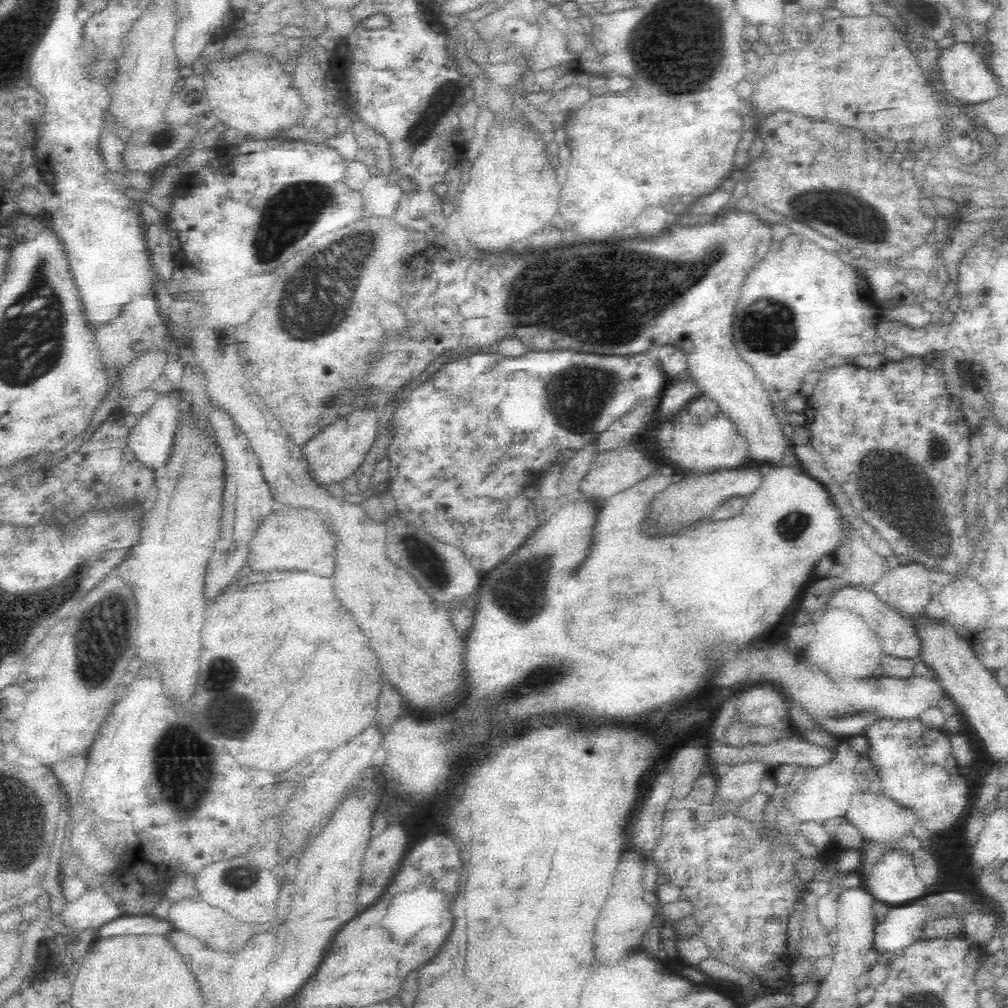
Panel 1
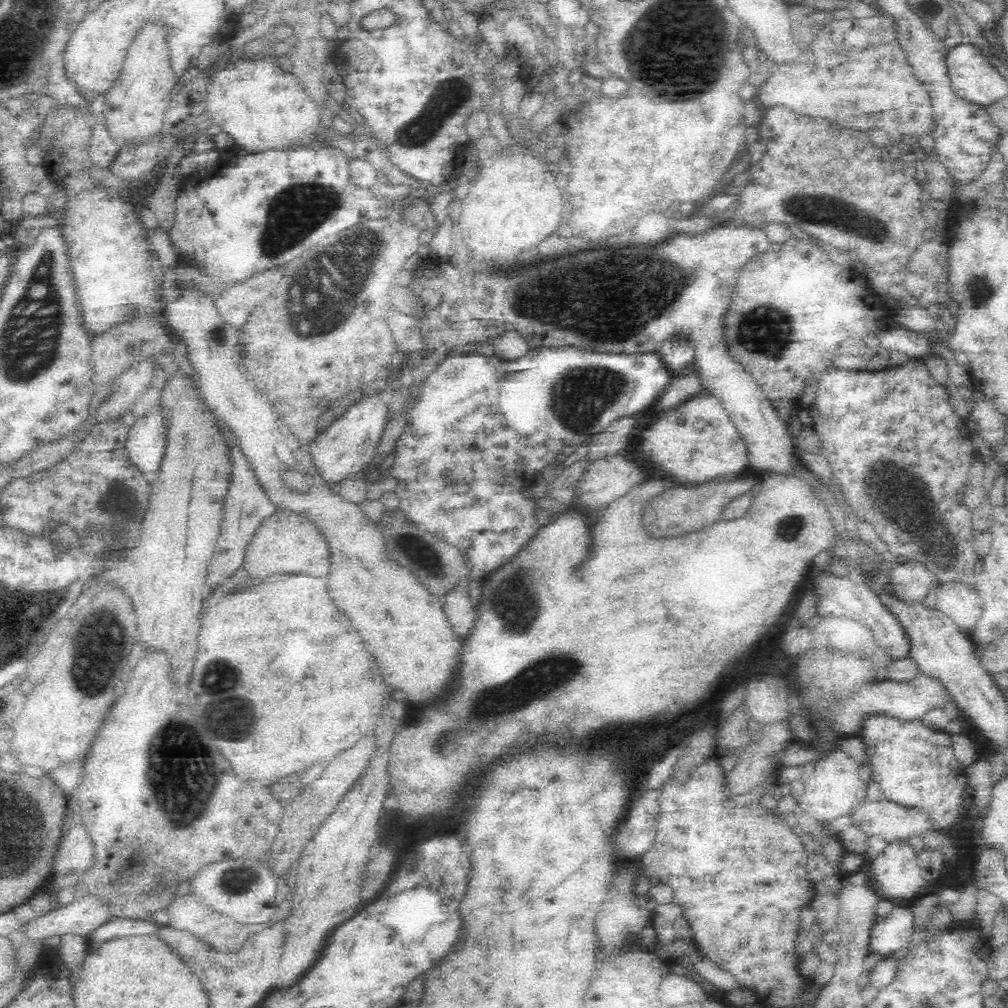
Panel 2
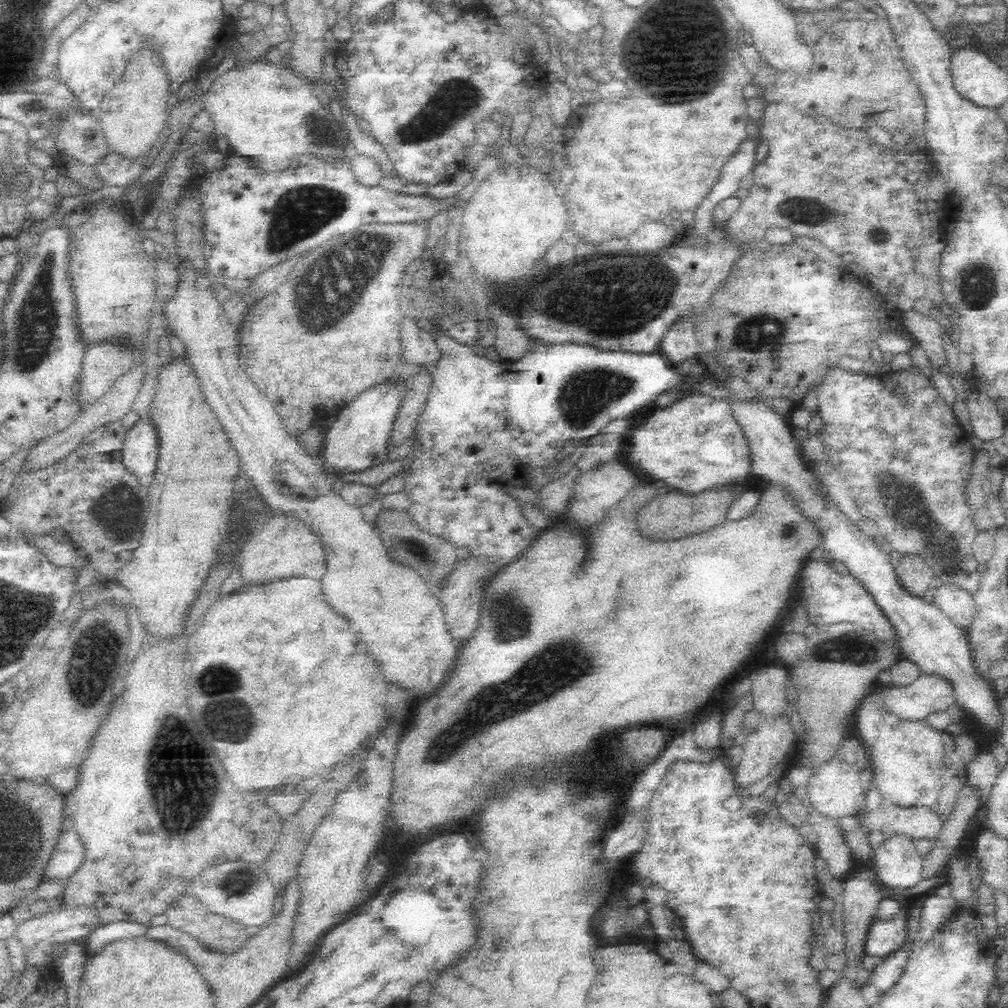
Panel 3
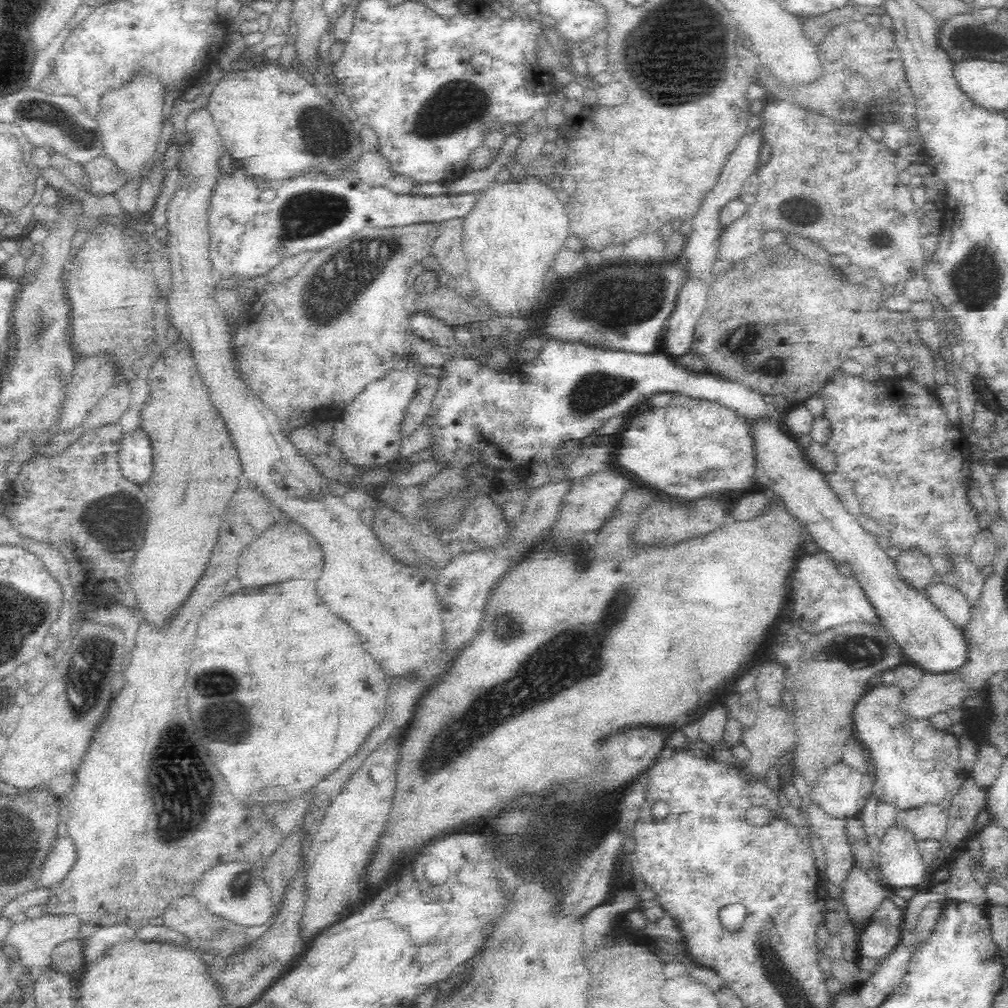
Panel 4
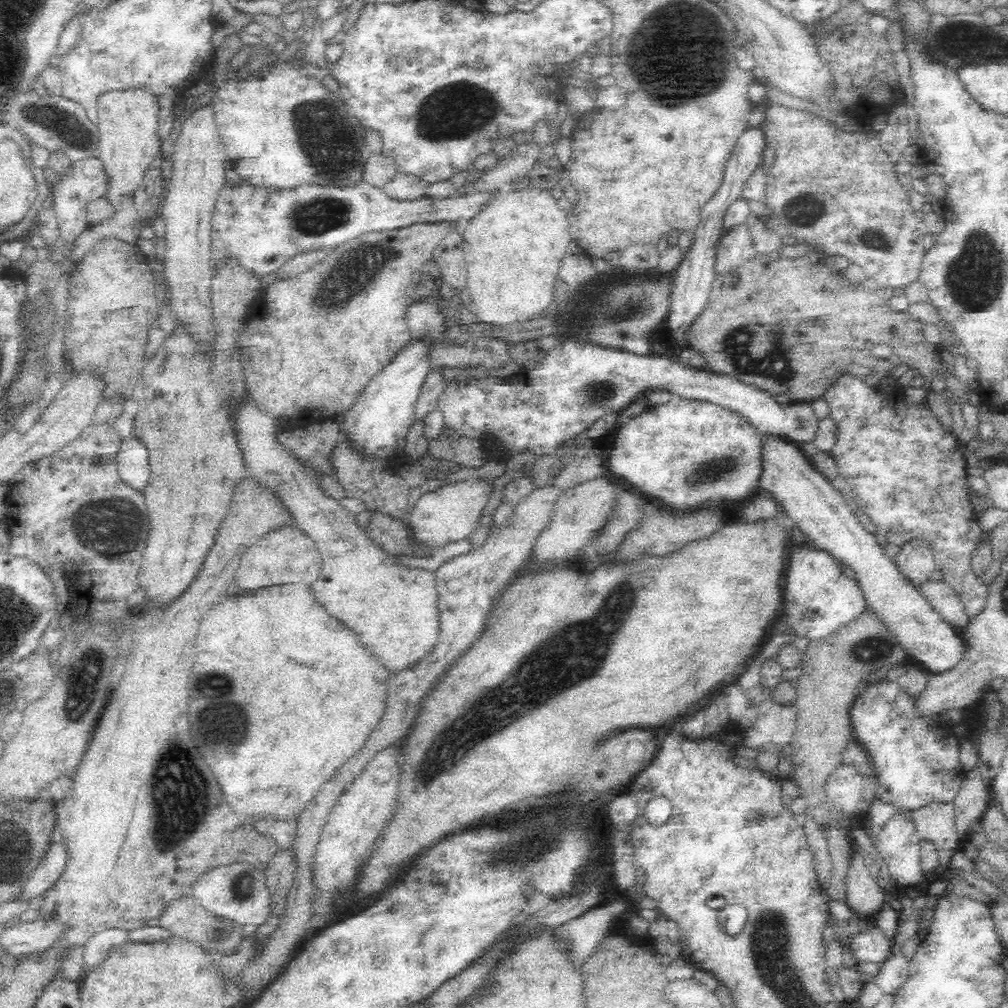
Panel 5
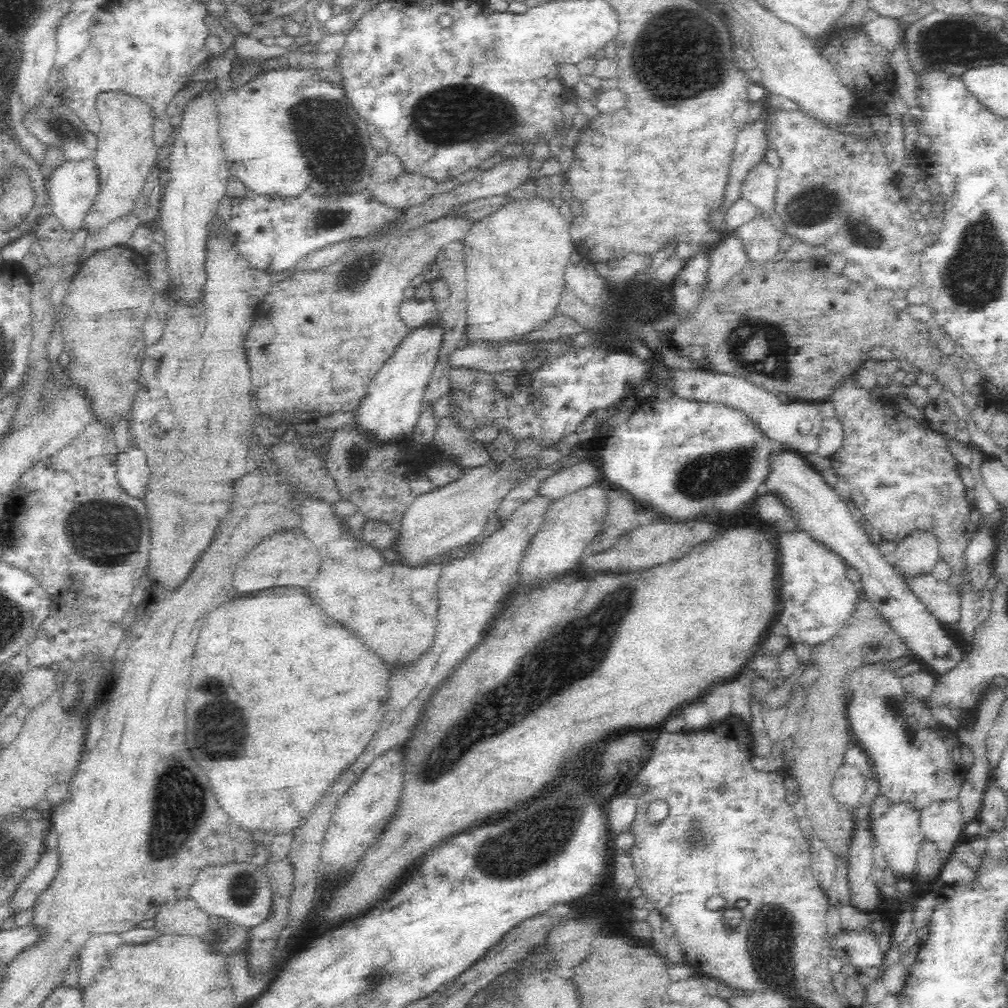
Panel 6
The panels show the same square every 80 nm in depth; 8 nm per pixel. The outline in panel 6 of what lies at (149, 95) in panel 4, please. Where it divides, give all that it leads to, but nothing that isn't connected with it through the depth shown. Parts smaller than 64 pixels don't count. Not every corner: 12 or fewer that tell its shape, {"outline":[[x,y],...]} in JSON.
{"outline":[[104,92],[90,233],[133,211],[157,162],[144,96]]}

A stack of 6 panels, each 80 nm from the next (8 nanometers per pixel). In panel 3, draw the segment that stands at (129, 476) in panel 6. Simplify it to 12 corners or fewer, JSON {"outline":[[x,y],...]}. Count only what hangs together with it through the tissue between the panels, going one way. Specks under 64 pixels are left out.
{"outline":[[151,415],[140,417],[123,442],[124,464],[150,480],[160,458]]}

